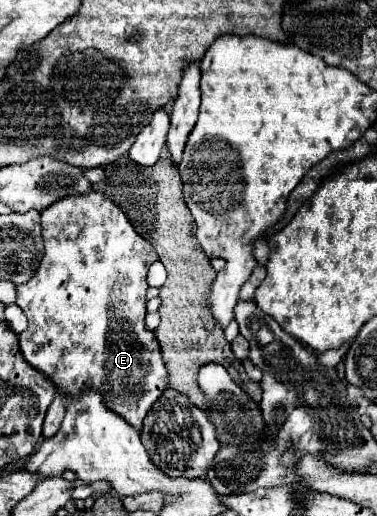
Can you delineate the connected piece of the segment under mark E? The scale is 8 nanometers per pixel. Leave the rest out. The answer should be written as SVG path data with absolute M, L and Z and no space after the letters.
M97 191L53 203L41 213L41 233L45 241L41 265L27 283L17 285L17 305L29 321L29 327L19 335L23 357L69 397L87 389L101 391L111 411L141 429L149 407L169 381L159 343L153 331L145 329L147 269L157 261L157 251L133 229L123 211L115 203L105 203Z

